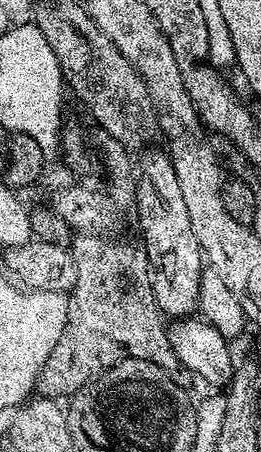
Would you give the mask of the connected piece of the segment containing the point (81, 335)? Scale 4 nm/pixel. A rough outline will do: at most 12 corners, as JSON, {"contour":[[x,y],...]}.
{"contour":[[72,240],[80,273],[38,396],[130,357],[179,385],[144,249]]}

